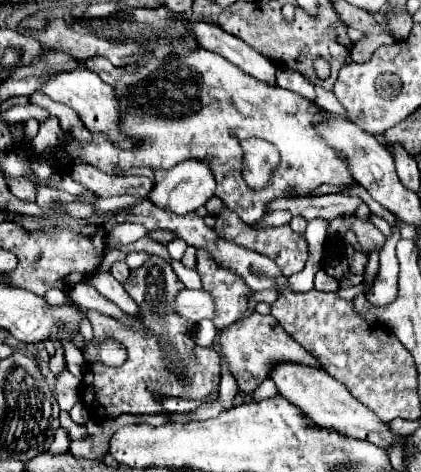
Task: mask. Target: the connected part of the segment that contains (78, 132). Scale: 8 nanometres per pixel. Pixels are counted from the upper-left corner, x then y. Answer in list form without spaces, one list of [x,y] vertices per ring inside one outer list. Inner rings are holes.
[[[33,92],[33,94],[29,96],[29,100],[31,100],[33,104],[37,104],[37,106],[45,108],[51,116],[59,118],[59,124],[61,124],[61,128],[63,128],[65,134],[73,136],[73,138],[79,140],[79,142],[91,142],[91,138],[93,138],[91,132],[87,132],[87,130],[83,128],[83,124],[79,124],[79,118],[75,118],[75,112],[71,112],[71,108],[53,102],[53,100],[47,98],[43,92]]]

